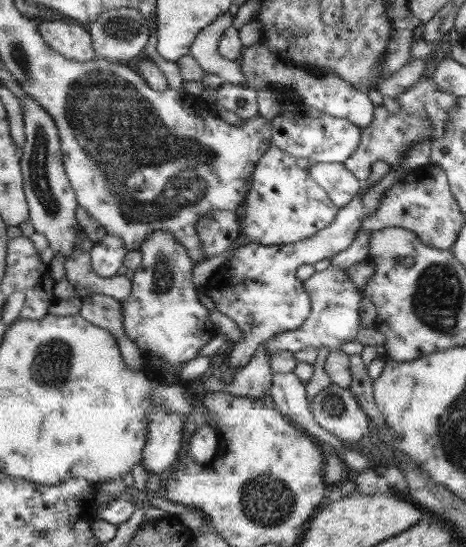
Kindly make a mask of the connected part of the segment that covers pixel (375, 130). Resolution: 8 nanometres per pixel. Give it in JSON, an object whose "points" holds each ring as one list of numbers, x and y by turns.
{"points":[[385,106,373,108,372,122,361,128,361,139,356,150,343,162,343,165,361,182,366,182,370,173,375,173,374,165,380,162,386,163,388,168,397,168,405,152,413,147,413,144,423,138,431,136,432,121,424,110,417,107,414,111,400,109,397,112,390,112]]}

